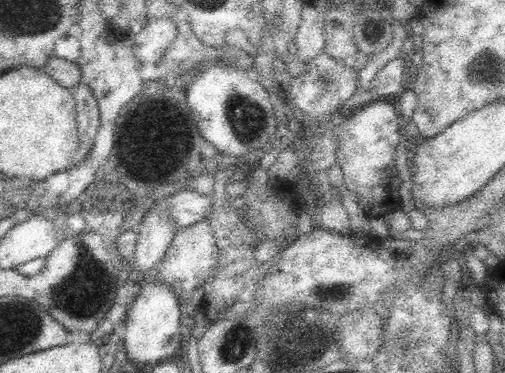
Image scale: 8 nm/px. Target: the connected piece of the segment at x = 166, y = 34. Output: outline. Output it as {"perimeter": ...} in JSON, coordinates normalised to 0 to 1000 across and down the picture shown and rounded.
{"perimeter":[[[295,46],[267,86],[265,145],[283,172],[299,174],[319,158],[325,137],[349,105],[352,78],[339,46]]]}

